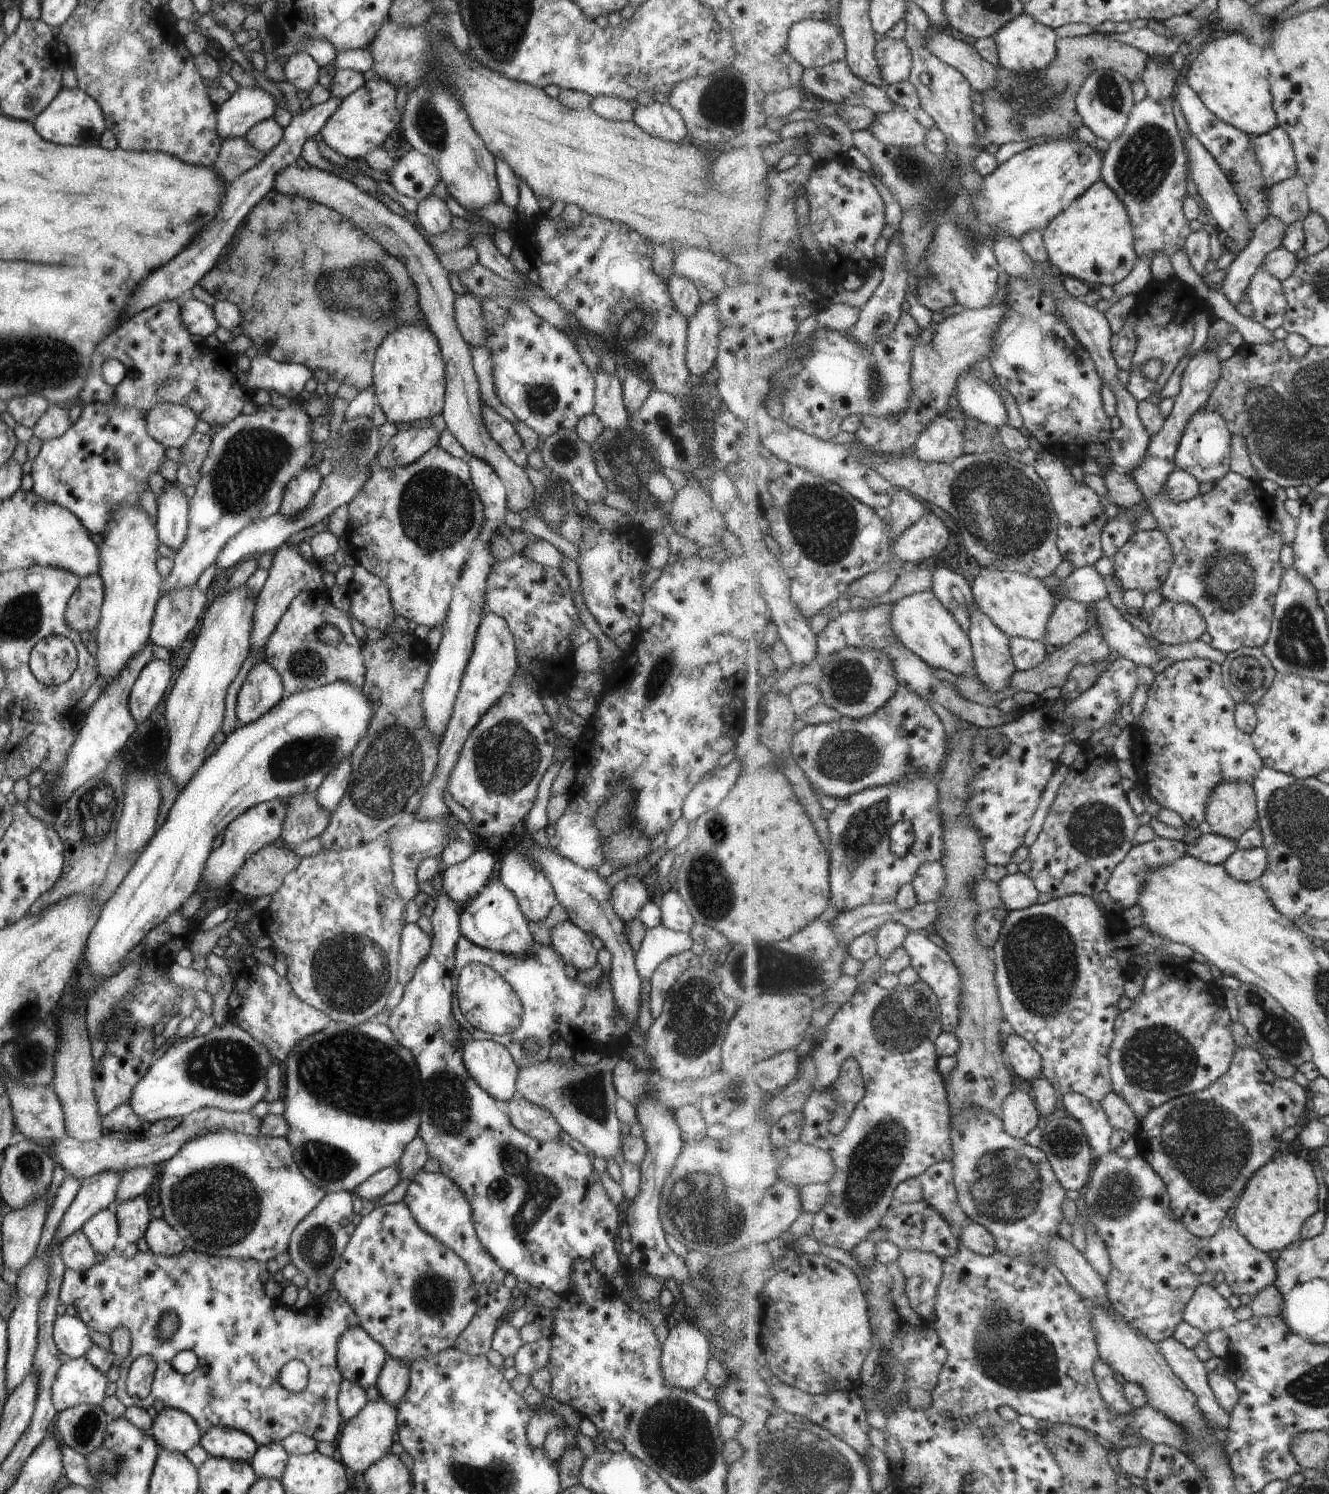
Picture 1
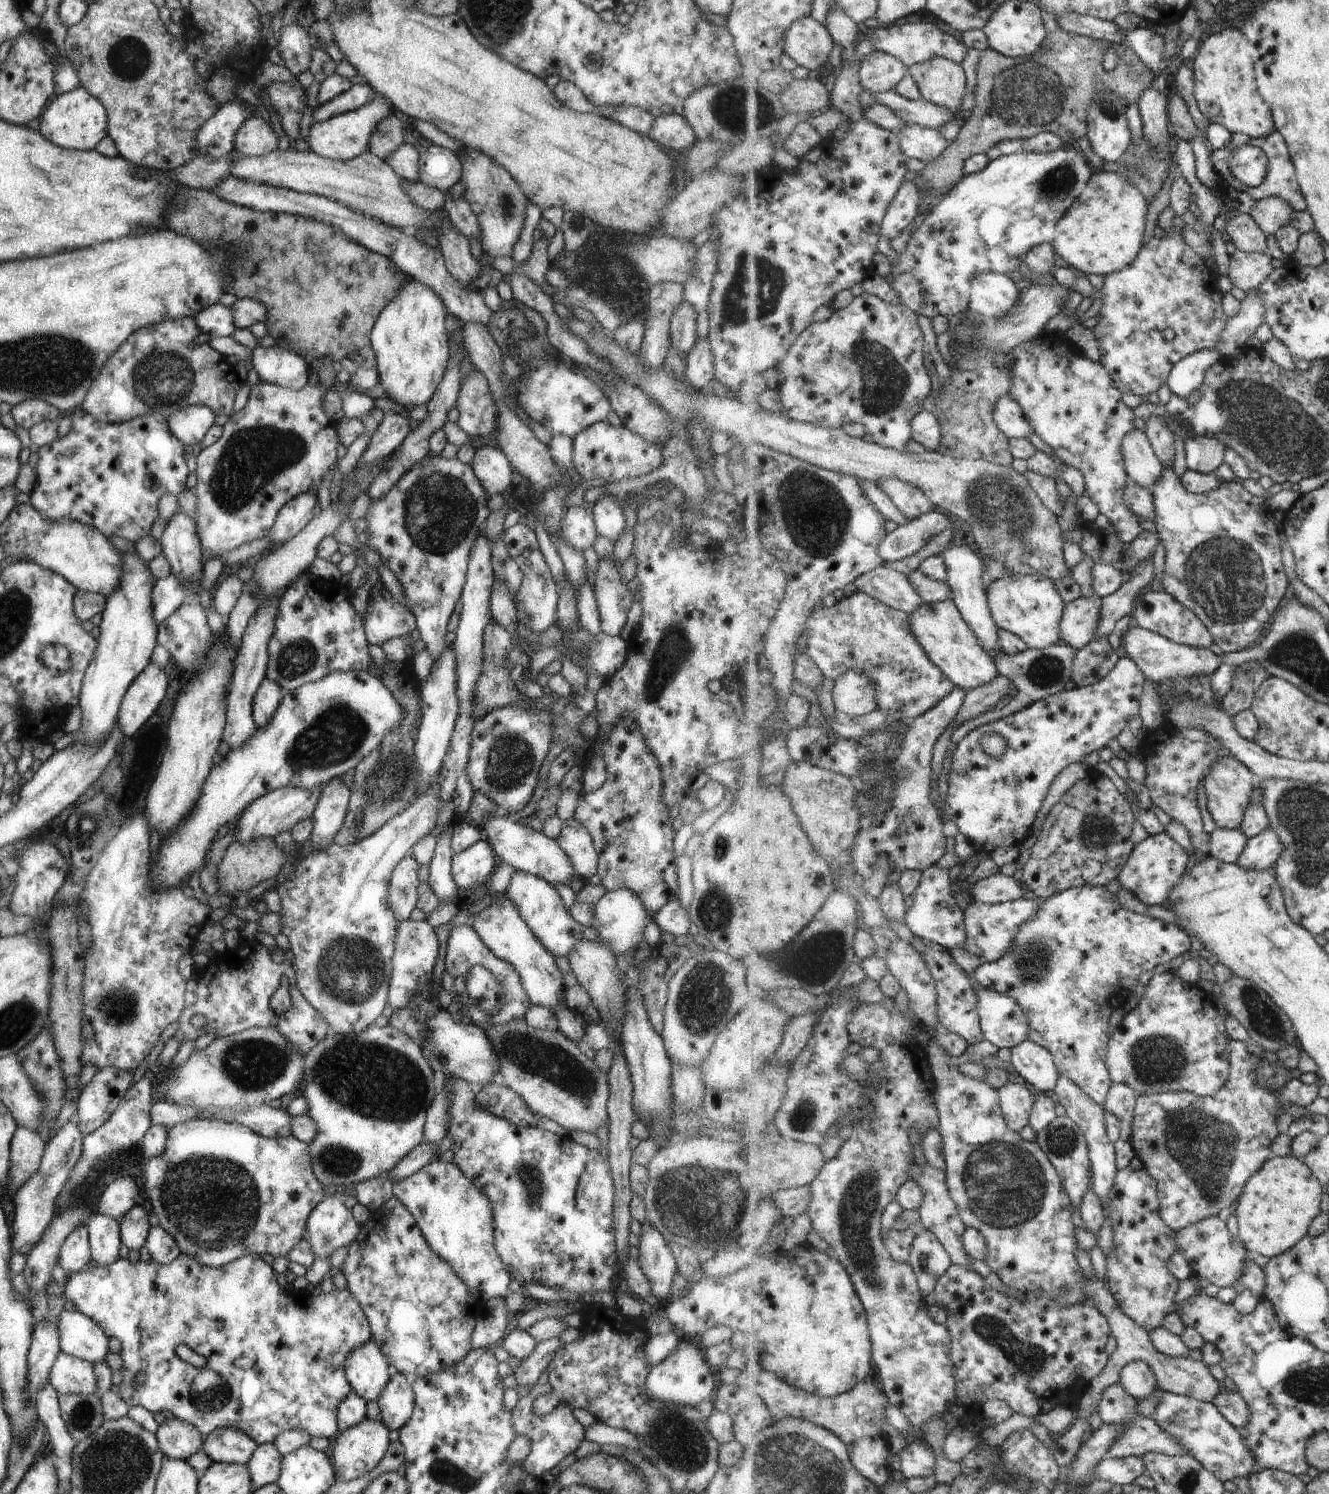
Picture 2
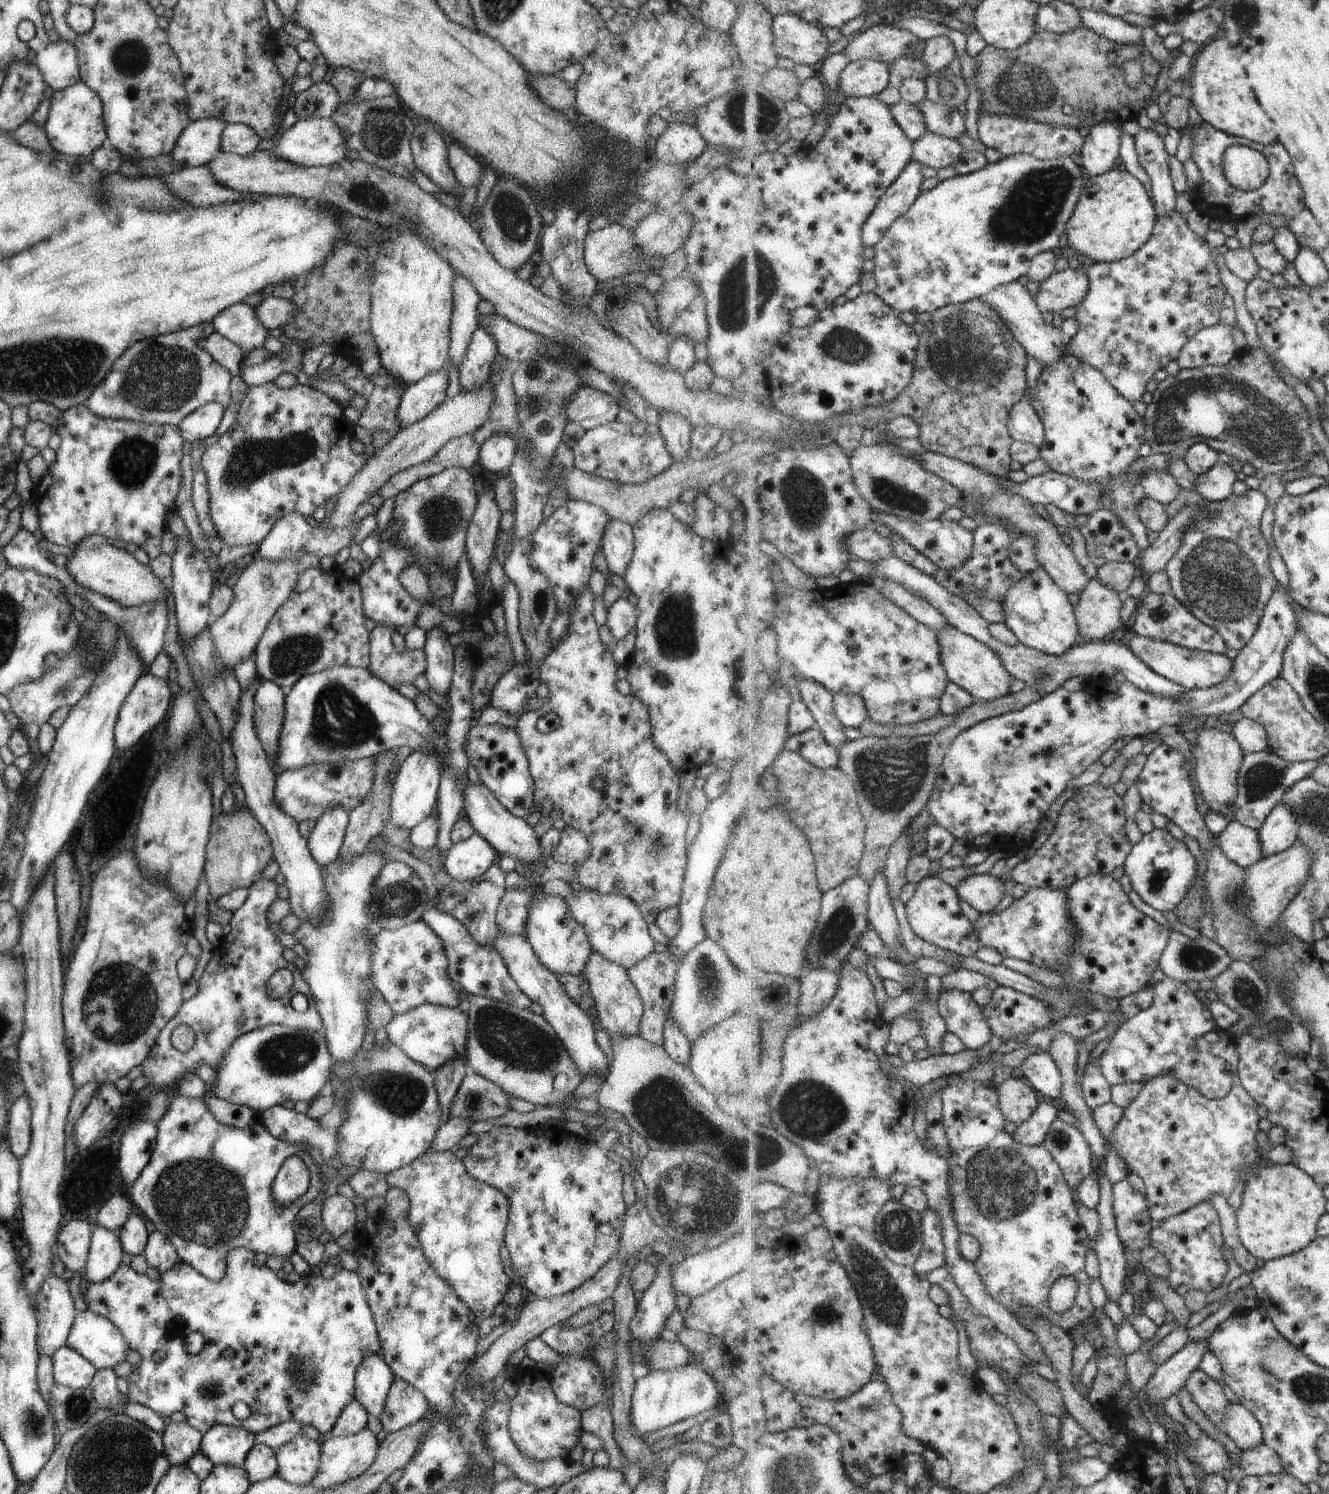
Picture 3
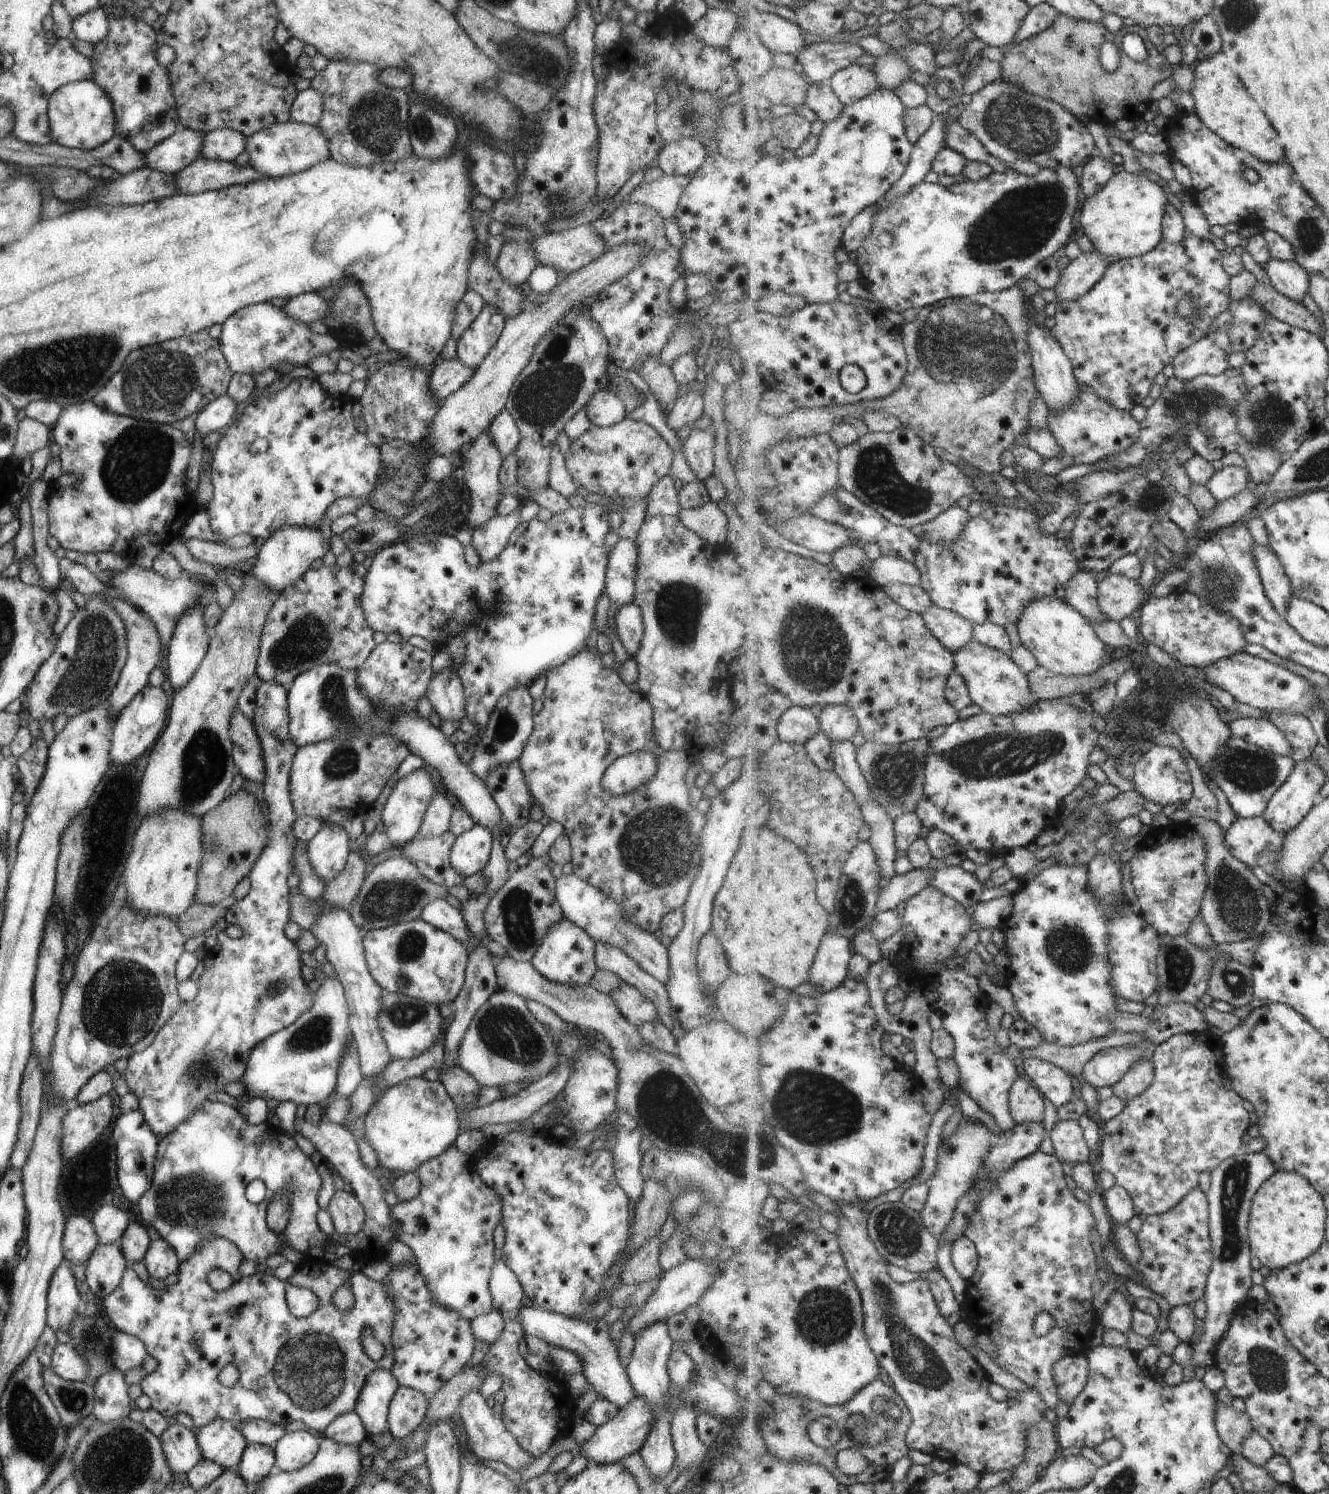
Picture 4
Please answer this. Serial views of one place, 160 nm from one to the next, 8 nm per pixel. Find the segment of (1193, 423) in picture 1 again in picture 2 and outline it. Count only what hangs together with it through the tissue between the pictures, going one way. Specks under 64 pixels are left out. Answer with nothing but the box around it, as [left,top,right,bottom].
[1184,435,1226,475]

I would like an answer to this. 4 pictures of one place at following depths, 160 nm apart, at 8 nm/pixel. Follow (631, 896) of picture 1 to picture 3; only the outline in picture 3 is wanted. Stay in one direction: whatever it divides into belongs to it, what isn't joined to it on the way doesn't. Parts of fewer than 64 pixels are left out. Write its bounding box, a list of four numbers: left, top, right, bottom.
[564,889,654,969]

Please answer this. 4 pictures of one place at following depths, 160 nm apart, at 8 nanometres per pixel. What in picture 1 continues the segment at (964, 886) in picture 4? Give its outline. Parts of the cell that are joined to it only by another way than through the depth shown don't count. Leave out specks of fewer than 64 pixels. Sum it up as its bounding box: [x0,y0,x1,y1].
[998,874,1039,911]

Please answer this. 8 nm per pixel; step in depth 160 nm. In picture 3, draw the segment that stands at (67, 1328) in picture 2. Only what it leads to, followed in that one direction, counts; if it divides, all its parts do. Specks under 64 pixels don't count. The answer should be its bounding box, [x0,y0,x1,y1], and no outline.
[66,1308,128,1369]

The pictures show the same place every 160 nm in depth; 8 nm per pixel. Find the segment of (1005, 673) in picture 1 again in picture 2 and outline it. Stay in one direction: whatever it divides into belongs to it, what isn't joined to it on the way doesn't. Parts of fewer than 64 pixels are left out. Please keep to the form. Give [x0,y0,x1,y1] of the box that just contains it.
[939,542,1002,662]

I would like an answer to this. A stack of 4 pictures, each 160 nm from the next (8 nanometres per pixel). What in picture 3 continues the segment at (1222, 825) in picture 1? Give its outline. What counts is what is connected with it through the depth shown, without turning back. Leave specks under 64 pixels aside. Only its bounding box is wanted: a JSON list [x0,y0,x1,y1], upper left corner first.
[1193,726,1247,820]

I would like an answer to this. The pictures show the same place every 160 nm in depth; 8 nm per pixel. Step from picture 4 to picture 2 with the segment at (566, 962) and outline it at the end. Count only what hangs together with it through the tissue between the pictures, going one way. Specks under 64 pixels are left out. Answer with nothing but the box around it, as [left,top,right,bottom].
[505,871,600,958]

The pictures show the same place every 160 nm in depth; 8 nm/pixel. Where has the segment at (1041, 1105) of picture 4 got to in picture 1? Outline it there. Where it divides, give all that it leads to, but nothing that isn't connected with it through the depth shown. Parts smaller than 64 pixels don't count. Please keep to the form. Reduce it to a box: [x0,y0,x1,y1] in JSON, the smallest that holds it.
[1001,1090,1043,1139]

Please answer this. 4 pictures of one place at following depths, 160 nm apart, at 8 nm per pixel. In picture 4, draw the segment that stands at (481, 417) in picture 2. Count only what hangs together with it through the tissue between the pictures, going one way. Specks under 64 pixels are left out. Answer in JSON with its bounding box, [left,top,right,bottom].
[456,305,506,369]

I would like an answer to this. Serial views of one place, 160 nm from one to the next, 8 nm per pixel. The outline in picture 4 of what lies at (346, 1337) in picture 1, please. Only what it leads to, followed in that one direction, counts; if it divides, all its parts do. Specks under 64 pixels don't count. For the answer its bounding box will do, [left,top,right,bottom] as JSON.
[354,1369,398,1436]

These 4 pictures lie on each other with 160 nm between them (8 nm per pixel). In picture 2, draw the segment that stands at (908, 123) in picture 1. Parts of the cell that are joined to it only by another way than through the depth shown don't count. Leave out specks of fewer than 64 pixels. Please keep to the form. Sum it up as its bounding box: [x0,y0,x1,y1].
[897,123,950,163]

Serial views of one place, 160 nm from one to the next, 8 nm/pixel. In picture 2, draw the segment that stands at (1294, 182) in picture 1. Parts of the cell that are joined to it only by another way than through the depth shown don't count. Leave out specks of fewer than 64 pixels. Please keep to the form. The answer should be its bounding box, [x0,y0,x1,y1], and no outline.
[1249,197,1294,234]

